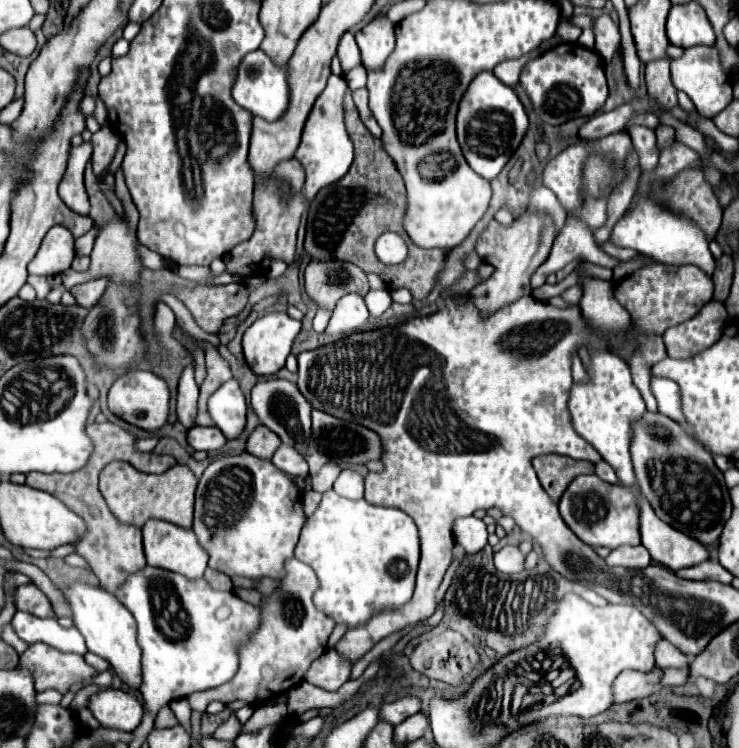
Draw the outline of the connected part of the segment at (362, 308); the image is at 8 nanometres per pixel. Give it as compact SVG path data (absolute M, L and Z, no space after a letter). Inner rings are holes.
M348 294L342 296L342 300L338 300L338 304L334 306L326 334L348 336L352 332L366 330L366 322L368 308L364 304L364 298L358 294Z

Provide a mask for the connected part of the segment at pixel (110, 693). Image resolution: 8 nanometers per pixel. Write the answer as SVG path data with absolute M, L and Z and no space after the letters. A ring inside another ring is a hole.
M100 690L90 696L88 710L102 728L116 728L124 732L136 730L142 720L142 702L124 690Z

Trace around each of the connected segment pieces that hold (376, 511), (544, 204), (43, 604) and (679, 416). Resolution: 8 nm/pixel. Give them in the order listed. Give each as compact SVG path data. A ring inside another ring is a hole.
M334 490L324 492L322 502L314 516L308 518L302 528L300 542L296 546L296 558L312 566L320 588L314 594L314 604L326 612L334 622L346 622L348 628L364 624L374 612L406 604L414 592L414 580L420 560L420 538L418 528L408 514L398 508L380 508L362 500L348 500L338 496Z
M538 186L538 188L534 188L530 192L528 210L550 214L554 218L554 222L556 222L556 232L560 232L564 222L566 222L566 212L562 212L562 206L558 204L558 198L554 196L554 192L550 192L544 186Z
M24 584L24 586L18 586L14 590L14 604L16 604L16 610L22 610L22 612L30 612L34 616L40 616L40 618L46 618L46 616L52 616L52 604L50 600L44 596L44 592L34 586L34 584Z
M652 376L652 392L654 392L656 400L658 400L658 412L662 412L668 418L676 420L678 424L686 426L684 414L680 410L680 390L678 390L678 384L672 382L672 380L664 380L664 378Z

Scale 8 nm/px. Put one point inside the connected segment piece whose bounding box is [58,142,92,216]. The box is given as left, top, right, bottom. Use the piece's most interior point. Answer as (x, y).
(72, 191)

